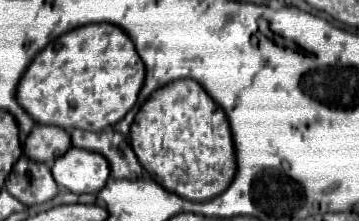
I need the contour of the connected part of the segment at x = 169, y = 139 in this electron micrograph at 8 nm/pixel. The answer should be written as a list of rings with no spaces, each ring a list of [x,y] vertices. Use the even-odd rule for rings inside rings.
[[[193,79],[173,81],[153,91],[135,115],[129,143],[141,167],[163,189],[187,201],[213,199],[235,177],[235,149],[225,111]]]

